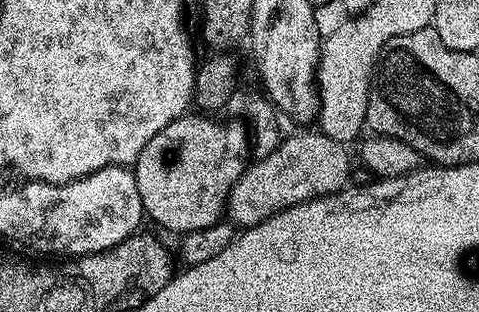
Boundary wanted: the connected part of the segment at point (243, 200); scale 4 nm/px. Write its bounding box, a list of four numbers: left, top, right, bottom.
[229,131,351,227]

